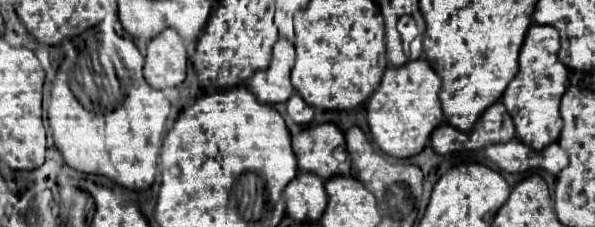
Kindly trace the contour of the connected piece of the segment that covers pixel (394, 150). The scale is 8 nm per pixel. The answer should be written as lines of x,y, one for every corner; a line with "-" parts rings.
425,59
409,61
403,67
389,67
379,89
367,101
367,121
377,147
397,159
421,153
433,129
443,123
439,91
441,79

